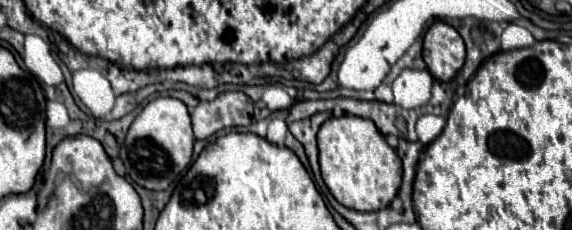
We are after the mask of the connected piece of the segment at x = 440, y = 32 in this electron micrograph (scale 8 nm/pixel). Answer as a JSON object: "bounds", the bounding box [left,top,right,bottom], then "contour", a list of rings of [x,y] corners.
{"bounds":[424,22,464,82],"contour":[[[434,22],[424,34],[424,62],[436,80],[450,82],[464,64],[464,40],[446,22]]]}

